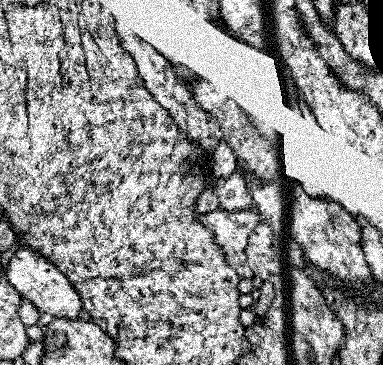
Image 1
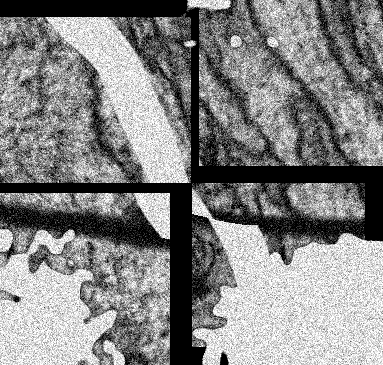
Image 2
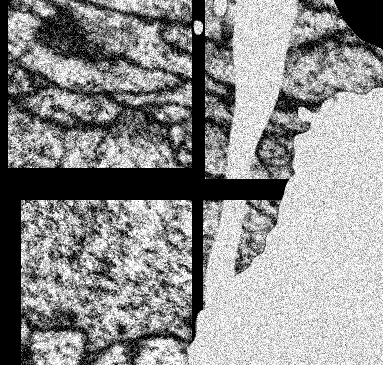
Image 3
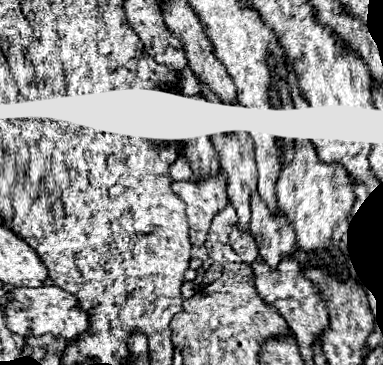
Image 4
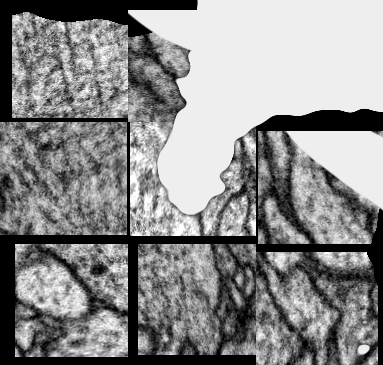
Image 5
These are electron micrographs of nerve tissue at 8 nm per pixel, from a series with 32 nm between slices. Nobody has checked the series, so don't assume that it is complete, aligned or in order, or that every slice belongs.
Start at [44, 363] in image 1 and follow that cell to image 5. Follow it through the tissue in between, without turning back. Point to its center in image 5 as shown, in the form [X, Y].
[105, 339]

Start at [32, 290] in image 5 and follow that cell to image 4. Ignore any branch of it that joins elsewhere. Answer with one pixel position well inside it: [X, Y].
[15, 265]

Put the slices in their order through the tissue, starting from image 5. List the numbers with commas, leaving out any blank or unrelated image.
5, 3, 2, 4, 1

